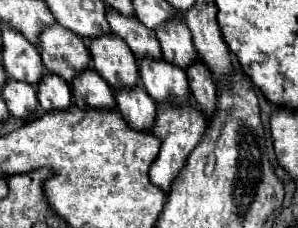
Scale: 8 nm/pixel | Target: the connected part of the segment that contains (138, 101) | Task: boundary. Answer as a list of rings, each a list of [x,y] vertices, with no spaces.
[[[144,88],[136,90],[122,90],[116,92],[116,102],[122,118],[128,122],[130,128],[138,132],[150,132],[156,120],[156,102],[148,94],[144,94]]]

